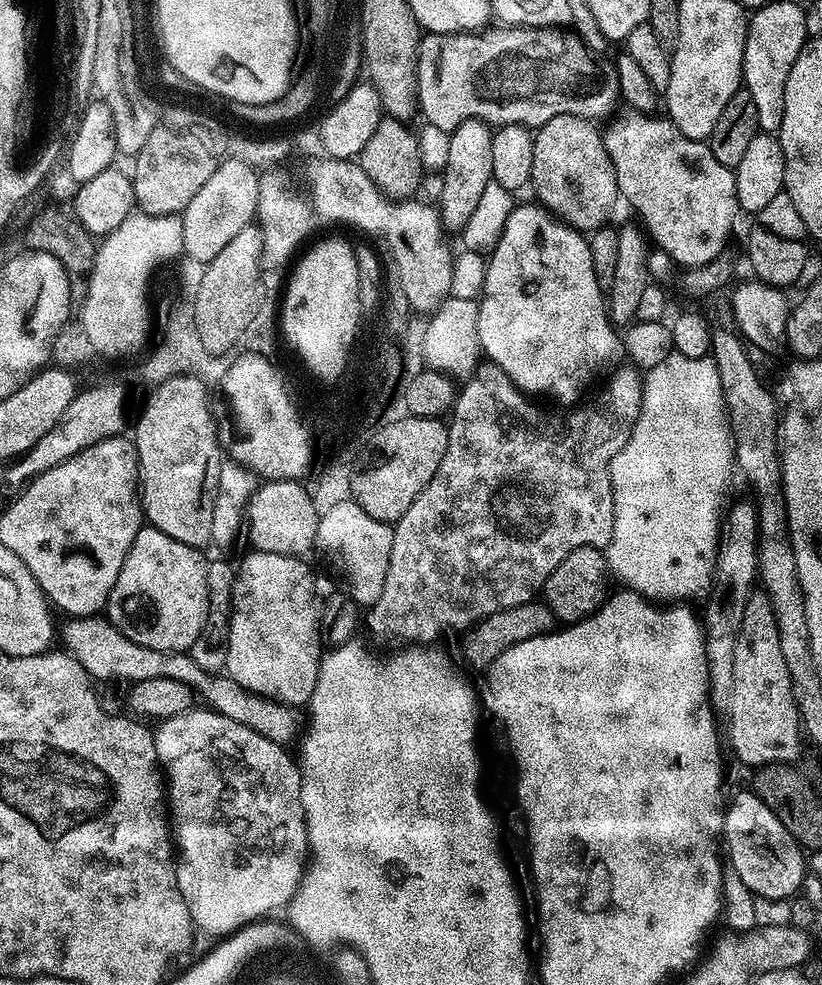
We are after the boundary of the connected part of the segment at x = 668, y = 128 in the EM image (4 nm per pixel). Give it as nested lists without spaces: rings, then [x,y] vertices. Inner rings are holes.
[[[624,110],[621,116],[615,116],[607,121],[608,129],[605,127],[602,135],[606,154],[614,166],[617,193],[623,199],[625,196],[640,211],[649,230],[647,233],[660,243],[657,244],[659,249],[667,253],[673,265],[680,267],[681,264],[689,270],[703,268],[725,251],[724,239],[740,212],[735,171],[722,166],[705,141],[686,138],[686,134],[682,134],[682,130],[678,130],[678,126],[674,126],[674,122],[663,115]]]

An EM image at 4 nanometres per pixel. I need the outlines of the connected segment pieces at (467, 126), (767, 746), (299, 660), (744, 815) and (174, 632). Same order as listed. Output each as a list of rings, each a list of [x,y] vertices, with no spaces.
[[[463,120],[447,137],[448,153],[444,156],[444,185],[440,188],[438,211],[449,229],[463,229],[474,206],[478,206],[478,198],[482,198],[482,190],[493,183],[493,131],[493,125],[485,120]]]
[[[763,590],[753,591],[749,600],[746,602],[746,608],[743,611],[741,629],[738,630],[737,641],[734,647],[734,690],[732,691],[732,702],[727,705],[728,712],[728,732],[726,728],[726,736],[732,739],[732,748],[736,751],[736,756],[744,764],[758,764],[756,766],[769,766],[772,764],[791,765],[792,760],[796,760],[800,756],[800,740],[802,744],[802,729],[800,727],[800,715],[798,714],[798,706],[794,702],[794,690],[790,686],[790,669],[786,666],[786,658],[782,658],[782,642],[778,636],[778,622],[772,600],[768,597],[768,593]]]
[[[249,551],[249,556],[245,558],[236,568],[236,581],[232,587],[232,617],[230,618],[230,650],[226,654],[226,674],[238,682],[238,686],[246,686],[259,696],[265,696],[271,700],[277,700],[283,704],[293,706],[304,706],[309,703],[314,694],[314,686],[318,682],[320,673],[320,661],[322,659],[322,643],[320,639],[320,618],[321,605],[316,605],[316,580],[312,577],[312,572],[303,563],[299,556],[287,556],[286,554],[270,554],[269,552]]]
[[[755,791],[740,792],[727,801],[724,809],[723,847],[726,860],[732,863],[731,871],[736,873],[753,893],[762,899],[788,900],[801,891],[806,873],[806,852],[778,822],[778,814],[756,796]]]
[[[142,526],[138,538],[122,562],[118,582],[110,590],[106,618],[130,642],[159,652],[187,653],[194,646],[208,613],[206,570],[208,560],[198,548],[191,548],[170,534],[151,526]]]

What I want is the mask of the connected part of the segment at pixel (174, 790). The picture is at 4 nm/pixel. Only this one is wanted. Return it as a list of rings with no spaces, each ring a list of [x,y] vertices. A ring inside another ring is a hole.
[[[196,706],[191,710],[178,714],[169,720],[159,721],[154,732],[156,738],[156,759],[166,777],[166,796],[170,801],[170,820],[174,825],[174,844],[178,852],[176,860],[176,877],[178,878],[178,890],[190,910],[190,918],[197,929],[200,928],[212,938],[222,938],[245,924],[259,921],[268,914],[264,908],[270,908],[275,913],[274,904],[278,910],[283,909],[288,901],[288,892],[296,885],[296,877],[306,873],[306,865],[310,860],[310,839],[308,819],[304,816],[303,798],[300,794],[301,769],[288,757],[289,749],[283,744],[270,742],[270,738],[262,738],[262,734],[254,734],[254,730],[246,730],[246,726],[238,726],[230,718],[226,718],[221,712],[213,712],[204,706]]]

